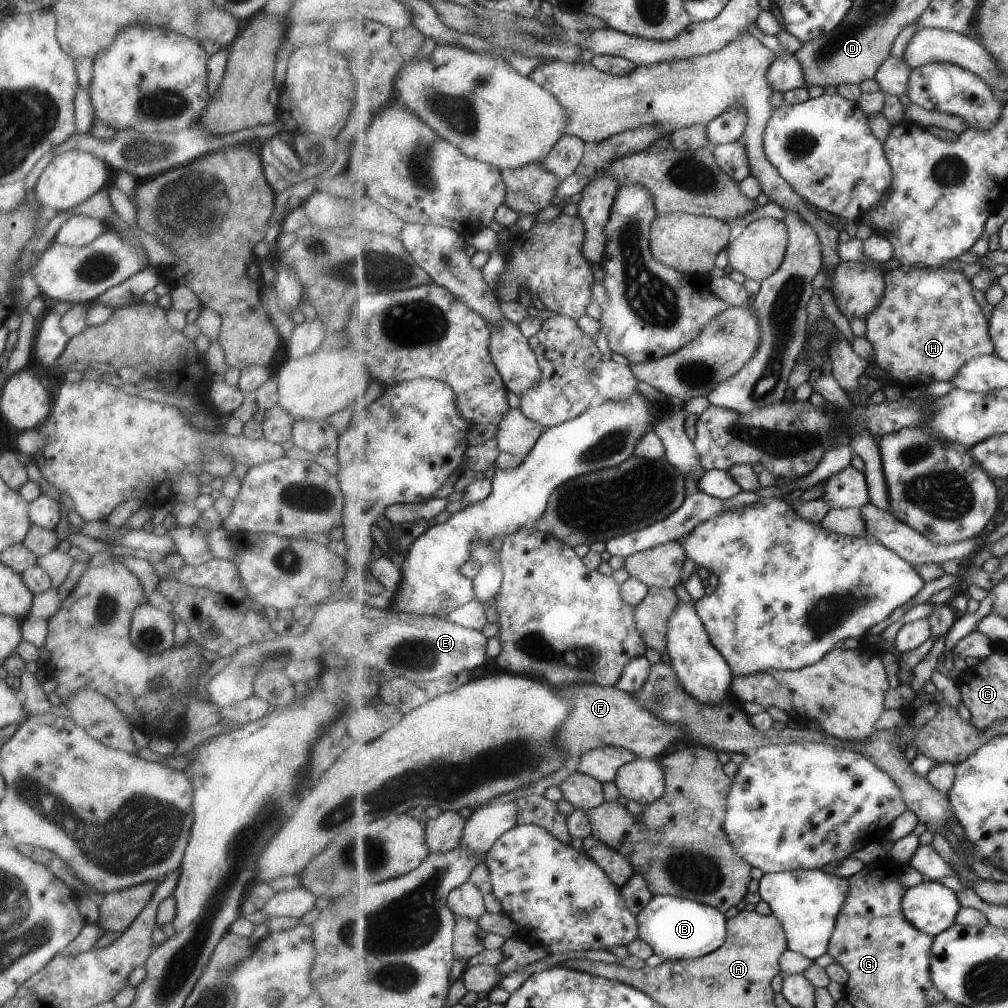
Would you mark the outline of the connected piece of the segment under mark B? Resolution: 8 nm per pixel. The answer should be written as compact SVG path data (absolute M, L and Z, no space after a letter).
M654 895L637 914L639 938L665 960L696 959L722 947L727 940L727 916L722 910L683 897Z

